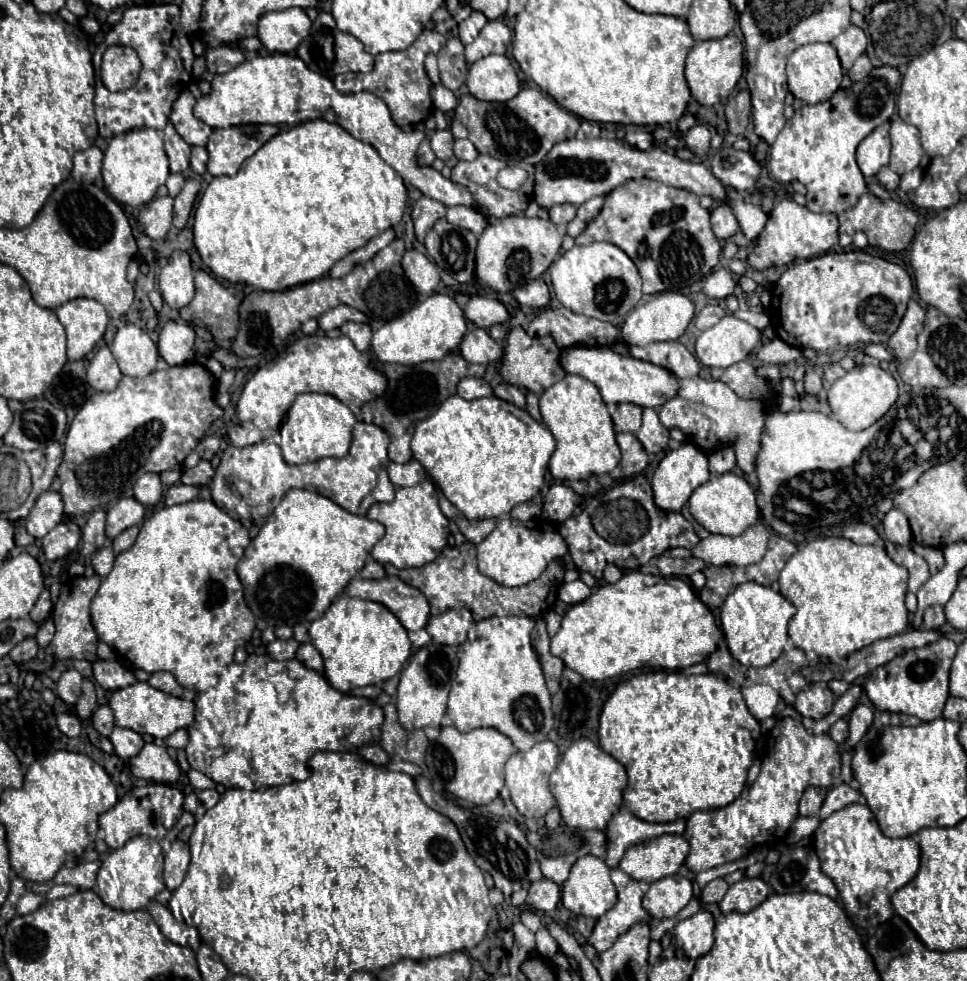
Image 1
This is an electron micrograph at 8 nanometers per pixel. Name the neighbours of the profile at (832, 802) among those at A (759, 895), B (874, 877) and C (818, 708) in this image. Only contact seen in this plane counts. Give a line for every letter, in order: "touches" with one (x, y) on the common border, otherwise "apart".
A: apart
B: touches (841, 808)
C: apart

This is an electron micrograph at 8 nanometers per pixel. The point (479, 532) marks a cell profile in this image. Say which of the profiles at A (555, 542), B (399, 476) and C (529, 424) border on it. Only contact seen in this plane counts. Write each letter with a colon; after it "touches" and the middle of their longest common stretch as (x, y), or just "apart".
A: touches (488, 534)
B: apart
C: touches (476, 519)

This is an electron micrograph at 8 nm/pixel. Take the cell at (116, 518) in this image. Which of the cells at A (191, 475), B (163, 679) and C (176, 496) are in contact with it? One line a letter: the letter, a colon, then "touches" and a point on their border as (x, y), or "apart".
A: apart
B: apart
C: apart

